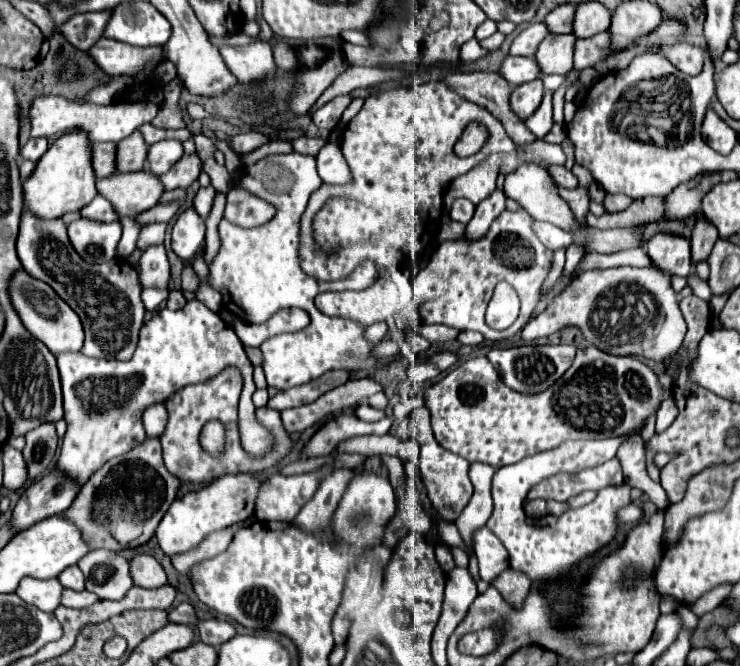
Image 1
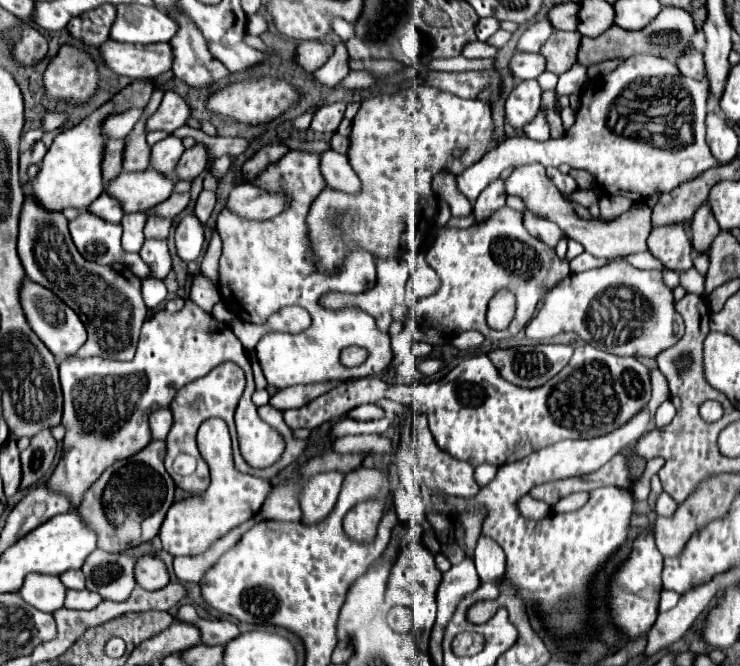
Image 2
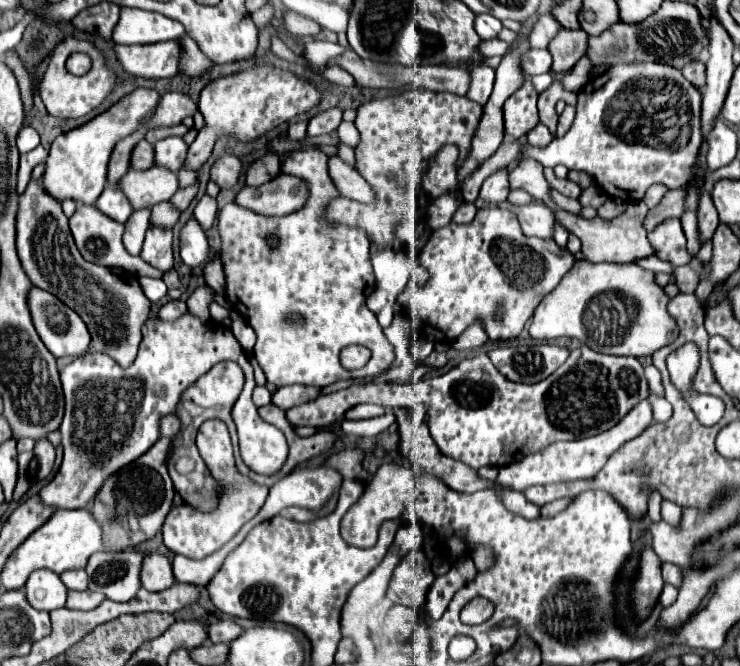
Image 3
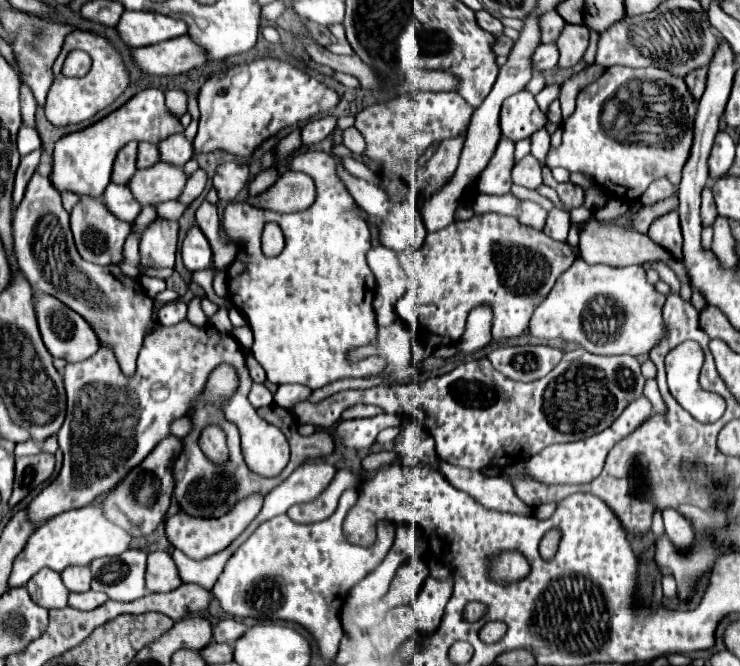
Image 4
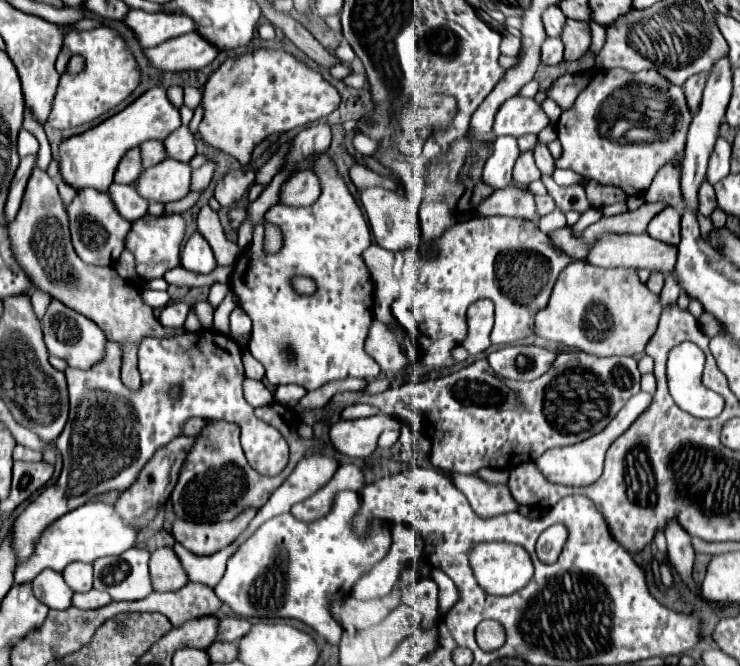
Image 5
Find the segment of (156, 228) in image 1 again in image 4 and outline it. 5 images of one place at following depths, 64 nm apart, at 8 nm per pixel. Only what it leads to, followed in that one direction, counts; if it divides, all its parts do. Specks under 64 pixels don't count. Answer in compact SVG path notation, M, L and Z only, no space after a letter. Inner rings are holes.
M162 202L162 204L156 204L156 214L158 218L162 220L178 220L182 214L184 214L186 206L180 204L180 202Z

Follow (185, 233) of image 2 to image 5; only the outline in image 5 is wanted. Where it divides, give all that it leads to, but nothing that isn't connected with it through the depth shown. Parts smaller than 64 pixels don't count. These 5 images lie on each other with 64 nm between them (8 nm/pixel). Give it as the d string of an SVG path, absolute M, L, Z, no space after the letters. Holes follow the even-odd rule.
M194 232L182 248L182 266L190 272L208 274L216 268L216 260L210 244L200 232Z

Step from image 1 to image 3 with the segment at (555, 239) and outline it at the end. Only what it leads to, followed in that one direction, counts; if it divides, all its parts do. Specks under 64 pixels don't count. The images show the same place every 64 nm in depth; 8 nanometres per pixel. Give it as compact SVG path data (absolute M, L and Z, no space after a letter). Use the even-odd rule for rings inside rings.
M508 202L498 204L500 208L514 208L520 210L520 224L526 236L538 236L538 238L552 238L554 236L554 216L548 212L548 208L538 206L538 204L526 204L526 206L512 206Z

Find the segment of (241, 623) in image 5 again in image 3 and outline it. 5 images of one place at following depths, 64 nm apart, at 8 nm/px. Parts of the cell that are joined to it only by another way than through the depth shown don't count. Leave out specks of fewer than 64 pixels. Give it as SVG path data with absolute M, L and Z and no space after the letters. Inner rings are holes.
M218 620L214 624L208 624L206 628L208 632L208 640L212 644L230 644L234 638L238 638L242 634L242 628L234 622L234 620Z

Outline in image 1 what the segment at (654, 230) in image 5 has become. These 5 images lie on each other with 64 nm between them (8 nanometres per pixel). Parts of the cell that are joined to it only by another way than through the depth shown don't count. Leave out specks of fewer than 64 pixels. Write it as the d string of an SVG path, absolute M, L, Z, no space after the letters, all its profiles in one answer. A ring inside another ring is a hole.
M656 234L646 244L652 266L670 276L688 276L692 272L690 242L674 234Z

